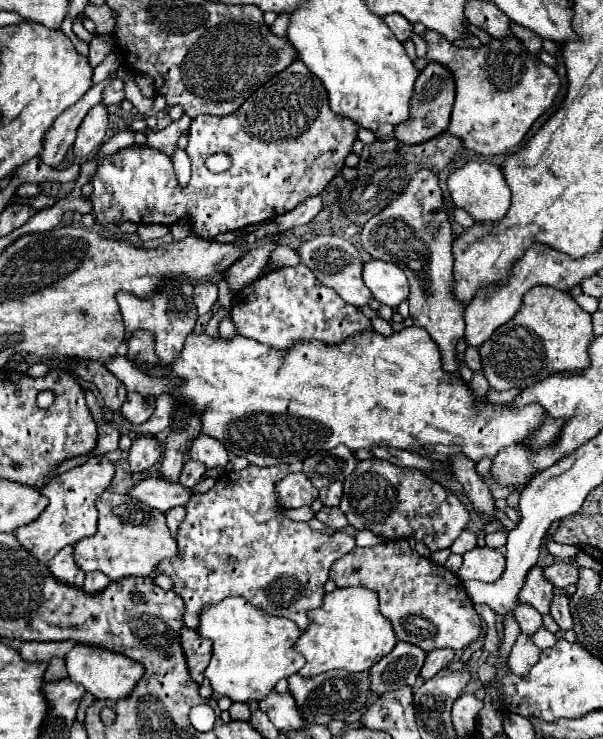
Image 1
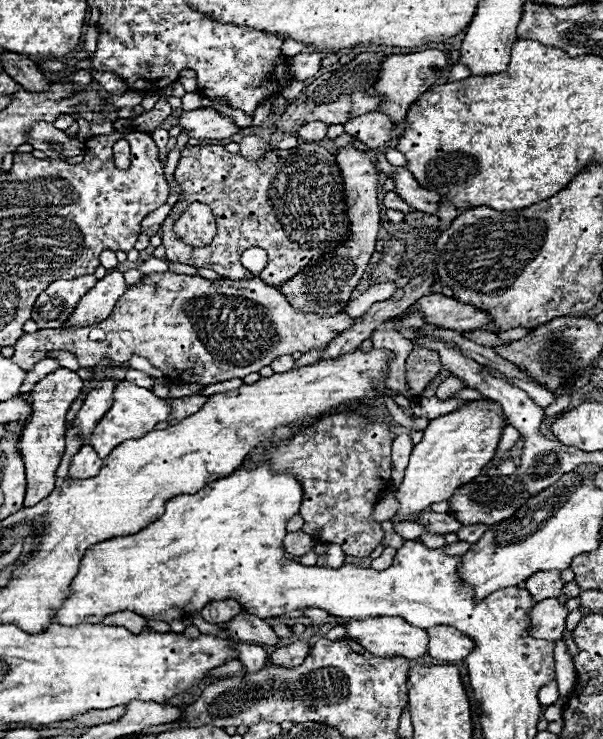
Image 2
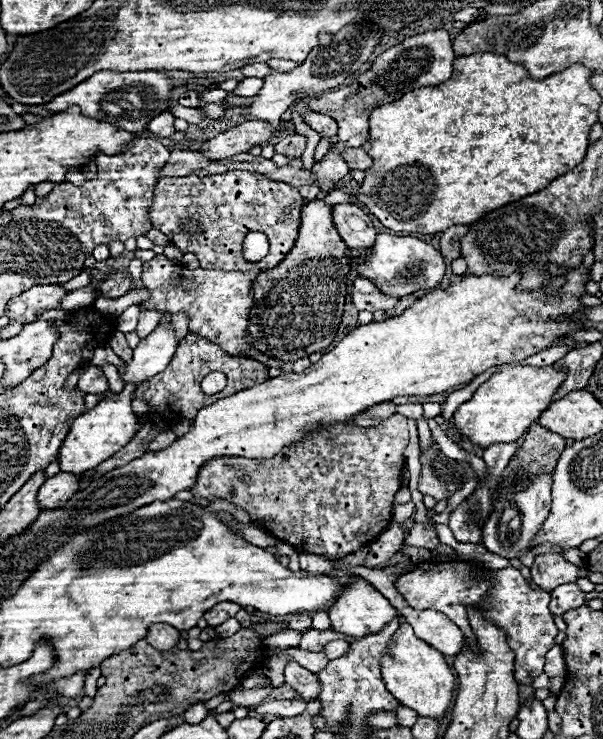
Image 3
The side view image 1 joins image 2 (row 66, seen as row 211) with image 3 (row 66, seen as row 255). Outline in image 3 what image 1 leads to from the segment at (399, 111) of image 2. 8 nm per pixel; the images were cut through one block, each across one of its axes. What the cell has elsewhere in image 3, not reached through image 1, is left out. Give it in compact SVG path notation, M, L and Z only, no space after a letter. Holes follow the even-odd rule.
M432 30L424 32L412 38L406 38L404 42L384 50L380 56L376 56L370 64L370 68L354 78L352 84L344 84L332 92L322 92L310 98L310 110L320 112L326 116L332 116L340 130L338 130L338 142L328 150L328 154L312 166L312 172L316 174L316 186L320 186L322 192L328 192L328 188L346 176L348 164L344 162L344 150L346 148L362 148L364 142L370 138L368 130L368 114L382 104L390 104L400 100L408 90L422 88L422 86L436 86L444 84L452 76L452 40L446 30Z

